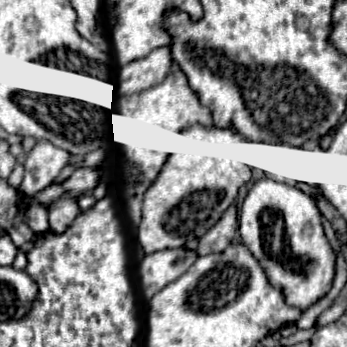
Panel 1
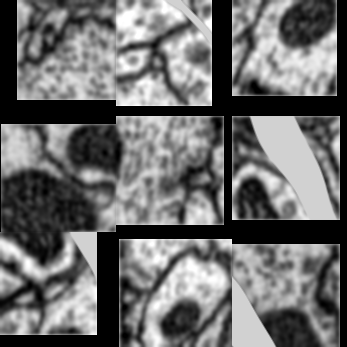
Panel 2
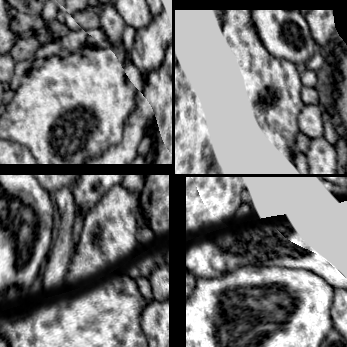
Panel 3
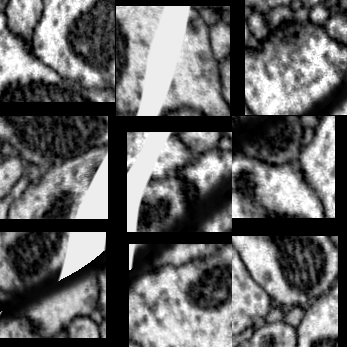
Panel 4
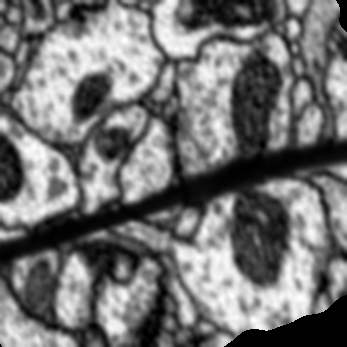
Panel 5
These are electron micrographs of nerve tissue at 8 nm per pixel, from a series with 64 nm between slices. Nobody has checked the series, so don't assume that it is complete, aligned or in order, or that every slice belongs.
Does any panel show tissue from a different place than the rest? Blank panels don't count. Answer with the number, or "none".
none

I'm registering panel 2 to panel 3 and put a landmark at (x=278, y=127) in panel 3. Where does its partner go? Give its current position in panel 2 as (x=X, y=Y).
(x=36, y=66)

